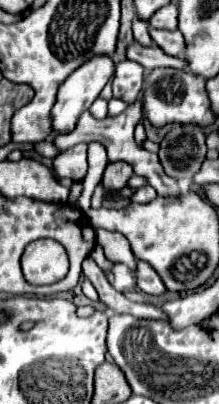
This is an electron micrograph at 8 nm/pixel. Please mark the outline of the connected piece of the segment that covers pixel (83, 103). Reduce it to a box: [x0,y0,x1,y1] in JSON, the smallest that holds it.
[53,55,113,133]

